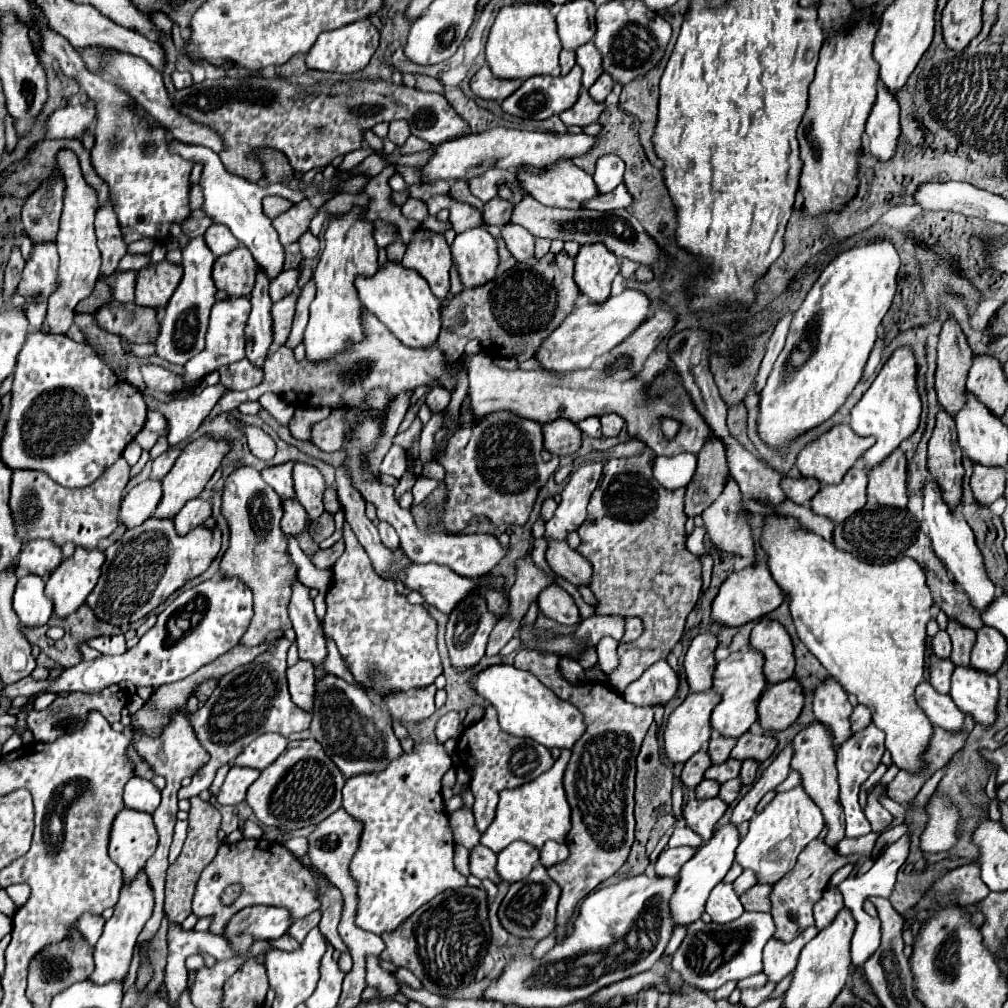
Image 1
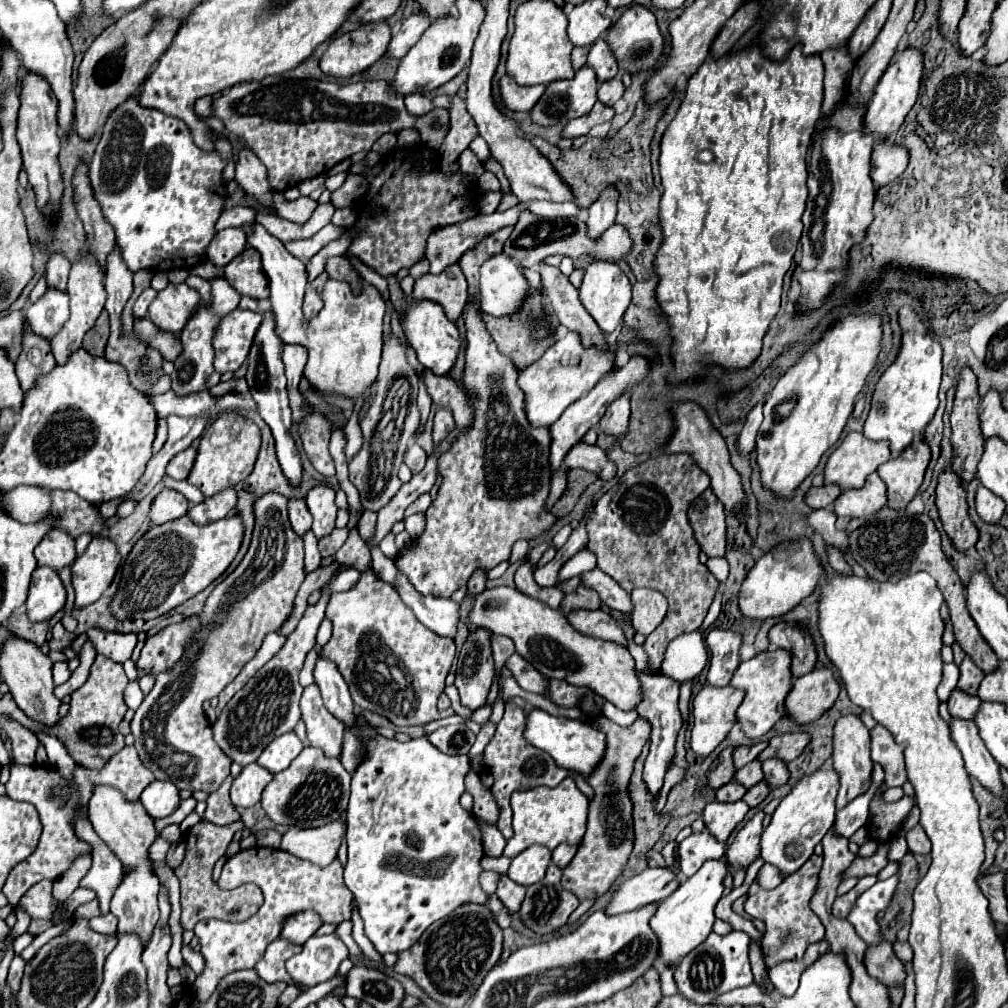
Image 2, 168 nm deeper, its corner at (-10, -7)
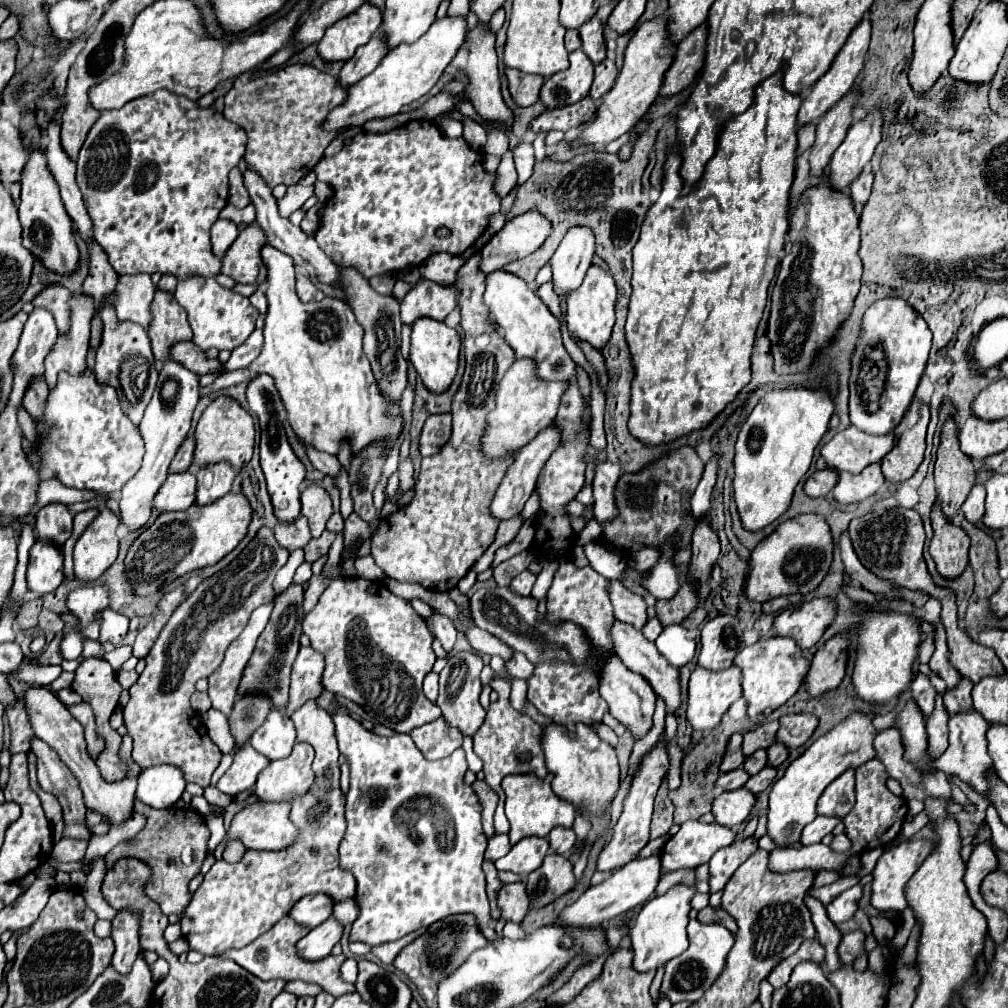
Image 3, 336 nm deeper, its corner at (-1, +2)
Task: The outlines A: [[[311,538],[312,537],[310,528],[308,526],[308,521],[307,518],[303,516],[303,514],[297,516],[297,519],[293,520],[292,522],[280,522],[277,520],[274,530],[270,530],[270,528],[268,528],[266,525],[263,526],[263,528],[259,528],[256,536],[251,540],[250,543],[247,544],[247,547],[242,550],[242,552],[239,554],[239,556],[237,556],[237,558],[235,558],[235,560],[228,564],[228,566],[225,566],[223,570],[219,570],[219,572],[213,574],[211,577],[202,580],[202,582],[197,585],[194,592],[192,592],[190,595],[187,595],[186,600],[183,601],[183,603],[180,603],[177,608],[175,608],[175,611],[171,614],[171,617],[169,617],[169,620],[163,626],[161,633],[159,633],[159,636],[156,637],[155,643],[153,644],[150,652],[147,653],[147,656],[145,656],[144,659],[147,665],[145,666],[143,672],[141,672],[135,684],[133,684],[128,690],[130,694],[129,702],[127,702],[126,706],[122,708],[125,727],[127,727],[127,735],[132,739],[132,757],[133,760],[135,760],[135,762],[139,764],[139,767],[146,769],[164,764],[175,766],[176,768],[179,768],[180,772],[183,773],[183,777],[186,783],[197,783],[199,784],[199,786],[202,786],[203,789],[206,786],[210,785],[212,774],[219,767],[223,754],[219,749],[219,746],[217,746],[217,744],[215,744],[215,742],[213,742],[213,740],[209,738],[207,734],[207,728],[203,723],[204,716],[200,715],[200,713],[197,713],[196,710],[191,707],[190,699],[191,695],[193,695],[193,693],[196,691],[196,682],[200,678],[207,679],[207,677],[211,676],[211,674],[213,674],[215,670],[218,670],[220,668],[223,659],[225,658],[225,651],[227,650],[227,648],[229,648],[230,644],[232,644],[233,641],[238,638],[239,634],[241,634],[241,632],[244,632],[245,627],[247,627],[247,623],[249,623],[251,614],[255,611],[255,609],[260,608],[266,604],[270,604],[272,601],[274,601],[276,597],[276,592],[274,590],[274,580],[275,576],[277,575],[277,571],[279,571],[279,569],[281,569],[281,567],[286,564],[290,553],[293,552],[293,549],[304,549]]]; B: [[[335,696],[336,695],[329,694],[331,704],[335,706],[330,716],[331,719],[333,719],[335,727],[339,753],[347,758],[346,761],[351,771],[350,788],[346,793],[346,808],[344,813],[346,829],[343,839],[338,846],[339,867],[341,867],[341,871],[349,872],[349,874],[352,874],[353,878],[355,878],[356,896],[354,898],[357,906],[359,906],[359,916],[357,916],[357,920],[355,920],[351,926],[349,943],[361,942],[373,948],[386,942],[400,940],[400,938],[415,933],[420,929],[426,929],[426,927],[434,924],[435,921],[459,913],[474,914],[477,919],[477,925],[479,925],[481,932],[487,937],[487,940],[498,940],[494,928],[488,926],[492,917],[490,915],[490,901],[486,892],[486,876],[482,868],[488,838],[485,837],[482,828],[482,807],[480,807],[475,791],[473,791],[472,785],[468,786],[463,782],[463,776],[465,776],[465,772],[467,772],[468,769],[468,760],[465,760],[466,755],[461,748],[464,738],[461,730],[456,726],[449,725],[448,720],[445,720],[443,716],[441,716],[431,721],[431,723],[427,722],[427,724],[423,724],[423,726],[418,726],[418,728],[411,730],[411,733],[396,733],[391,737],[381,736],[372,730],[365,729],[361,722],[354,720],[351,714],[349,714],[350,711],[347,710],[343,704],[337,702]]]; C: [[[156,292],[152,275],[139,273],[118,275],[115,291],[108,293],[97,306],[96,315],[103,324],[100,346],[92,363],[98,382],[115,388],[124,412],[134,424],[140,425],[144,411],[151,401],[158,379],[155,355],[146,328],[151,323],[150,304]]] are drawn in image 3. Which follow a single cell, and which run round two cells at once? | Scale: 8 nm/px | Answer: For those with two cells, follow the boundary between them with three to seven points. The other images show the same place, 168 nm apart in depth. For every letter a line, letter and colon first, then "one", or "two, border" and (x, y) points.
A: two, border (274, 530), (274, 537), (290, 552)
B: two, border (410, 733), (410, 738), (416, 747), (428, 759), (442, 758), (457, 747), (460, 747)
C: two, border (115, 291), (115, 314), (120, 319), (135, 321), (145, 329)

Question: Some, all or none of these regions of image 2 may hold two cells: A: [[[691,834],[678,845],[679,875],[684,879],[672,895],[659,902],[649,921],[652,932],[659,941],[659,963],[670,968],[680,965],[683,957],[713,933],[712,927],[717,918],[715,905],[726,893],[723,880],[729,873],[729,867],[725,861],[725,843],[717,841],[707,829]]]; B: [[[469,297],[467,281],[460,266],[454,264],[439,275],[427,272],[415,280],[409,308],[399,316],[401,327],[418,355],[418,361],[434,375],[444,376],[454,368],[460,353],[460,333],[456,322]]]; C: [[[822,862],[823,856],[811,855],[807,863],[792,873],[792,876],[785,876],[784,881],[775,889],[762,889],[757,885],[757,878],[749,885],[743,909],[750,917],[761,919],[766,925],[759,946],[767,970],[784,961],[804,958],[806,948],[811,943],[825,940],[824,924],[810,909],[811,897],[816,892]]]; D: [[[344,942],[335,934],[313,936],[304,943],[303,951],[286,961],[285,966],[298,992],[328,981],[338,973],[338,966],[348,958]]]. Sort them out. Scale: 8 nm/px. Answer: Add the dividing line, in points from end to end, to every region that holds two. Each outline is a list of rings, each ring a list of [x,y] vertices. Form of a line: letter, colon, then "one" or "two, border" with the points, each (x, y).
A: two, border (724, 858), (708, 859), (697, 871), (690, 876), (683, 877)
B: two, border (410, 296), (414, 301), (424, 299), (436, 302), (441, 307), (445, 316), (454, 324)
C: one
D: one

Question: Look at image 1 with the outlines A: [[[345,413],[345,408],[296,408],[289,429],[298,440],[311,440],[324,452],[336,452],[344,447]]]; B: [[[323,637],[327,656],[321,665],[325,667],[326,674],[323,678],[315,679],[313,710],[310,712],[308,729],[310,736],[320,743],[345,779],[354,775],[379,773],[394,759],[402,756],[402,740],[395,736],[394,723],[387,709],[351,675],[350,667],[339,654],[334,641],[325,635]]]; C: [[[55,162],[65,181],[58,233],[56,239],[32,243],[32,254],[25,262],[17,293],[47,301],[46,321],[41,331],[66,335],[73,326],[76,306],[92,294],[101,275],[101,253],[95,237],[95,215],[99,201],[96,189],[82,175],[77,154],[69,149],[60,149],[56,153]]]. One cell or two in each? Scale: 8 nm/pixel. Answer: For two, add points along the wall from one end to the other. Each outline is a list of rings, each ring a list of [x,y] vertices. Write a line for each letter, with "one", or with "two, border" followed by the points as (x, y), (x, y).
A: two, border (331, 409), (326, 417), (317, 421), (310, 428), (311, 439)
B: two, border (326, 673), (342, 677), (349, 683), (358, 685)
C: two, border (55, 239), (58, 257), (56, 268), (58, 282), (47, 297), (47, 300)

